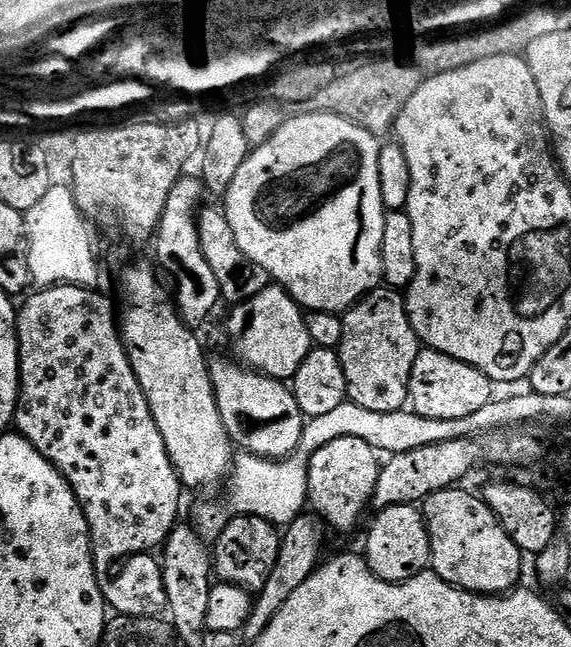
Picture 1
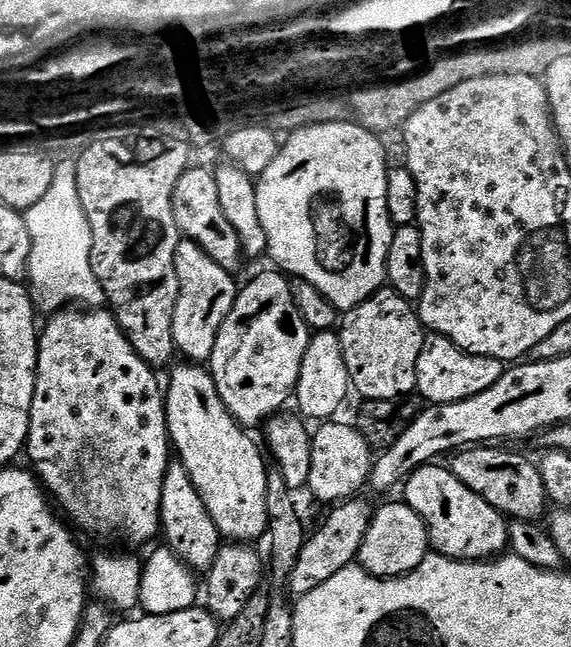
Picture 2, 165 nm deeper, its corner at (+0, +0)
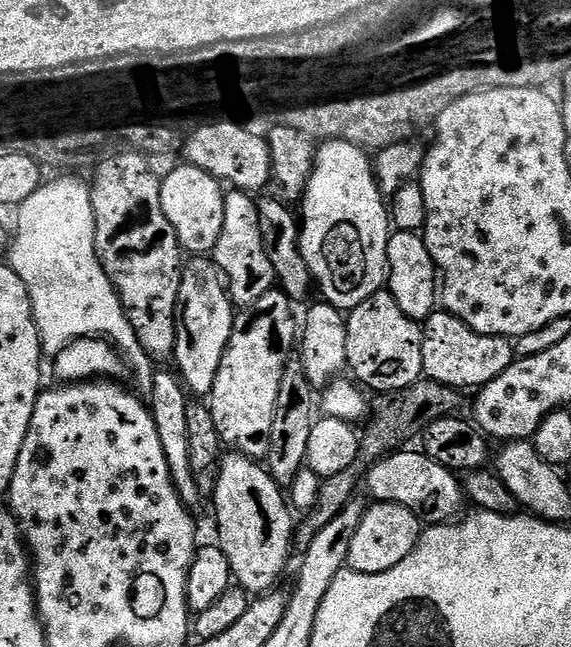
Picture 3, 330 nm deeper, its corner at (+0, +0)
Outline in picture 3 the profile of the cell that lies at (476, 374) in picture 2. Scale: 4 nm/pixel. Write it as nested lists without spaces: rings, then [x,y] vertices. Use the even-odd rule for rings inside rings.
[[[437,310],[423,321],[422,366],[429,380],[457,390],[479,390],[489,384],[502,370],[509,368],[514,359],[514,344],[509,337],[478,334],[454,314]]]

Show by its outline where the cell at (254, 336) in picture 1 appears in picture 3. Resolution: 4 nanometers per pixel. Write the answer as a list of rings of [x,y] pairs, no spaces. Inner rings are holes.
[[[273,290],[262,294],[258,302],[235,313],[236,321],[232,327],[230,342],[224,351],[222,366],[218,366],[218,378],[214,378],[210,411],[221,445],[227,446],[233,452],[239,452],[242,456],[264,458],[270,450],[270,426],[274,422],[274,406],[278,402],[278,382],[282,382],[282,370],[288,357],[293,355],[294,345],[298,340],[298,320],[292,317],[292,308],[293,301],[283,292]]]

